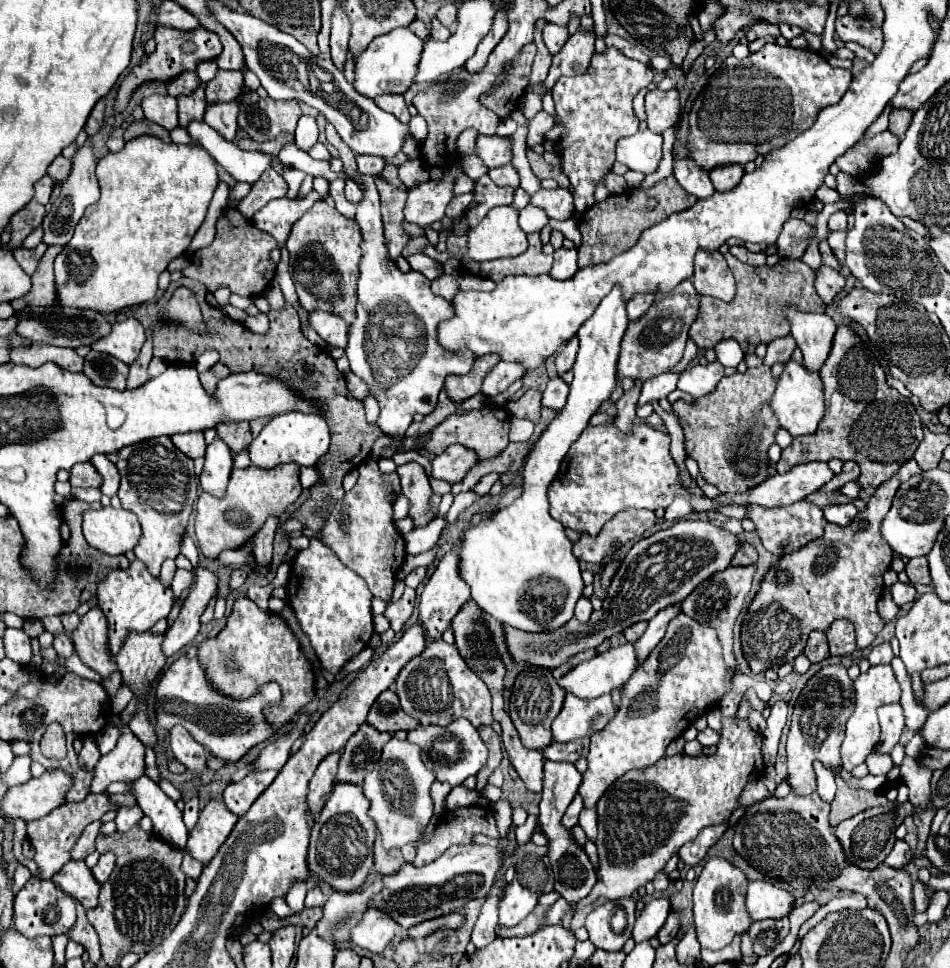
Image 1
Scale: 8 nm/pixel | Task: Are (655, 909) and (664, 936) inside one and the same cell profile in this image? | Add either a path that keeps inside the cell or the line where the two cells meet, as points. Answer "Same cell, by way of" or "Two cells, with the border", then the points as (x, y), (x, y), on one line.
Two cells, with the border (657, 936), (658, 930), (660, 930), (660, 928), (666, 923), (669, 913), (672, 910)

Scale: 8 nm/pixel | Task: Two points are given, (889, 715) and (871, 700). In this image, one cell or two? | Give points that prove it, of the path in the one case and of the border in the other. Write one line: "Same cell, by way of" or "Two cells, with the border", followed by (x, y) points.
Two cells, with the border (875, 751), (881, 736), (881, 726), (877, 711), (880, 709), (880, 706), (900, 703)

